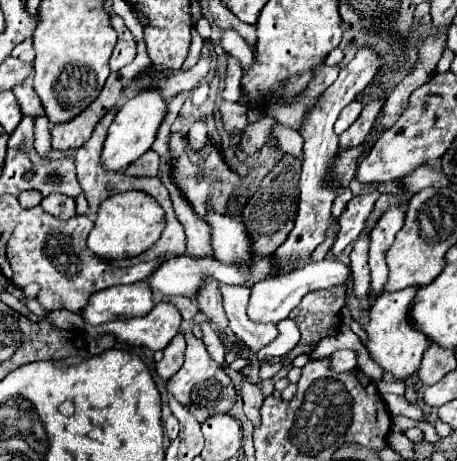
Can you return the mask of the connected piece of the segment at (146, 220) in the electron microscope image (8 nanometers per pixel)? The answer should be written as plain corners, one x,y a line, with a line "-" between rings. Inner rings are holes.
129,190
107,198
99,206
95,226
87,238
87,246
91,252
107,260
131,258
151,248
159,240
163,230
165,230
165,212
157,204
157,200
153,200
153,196
147,196
145,192

